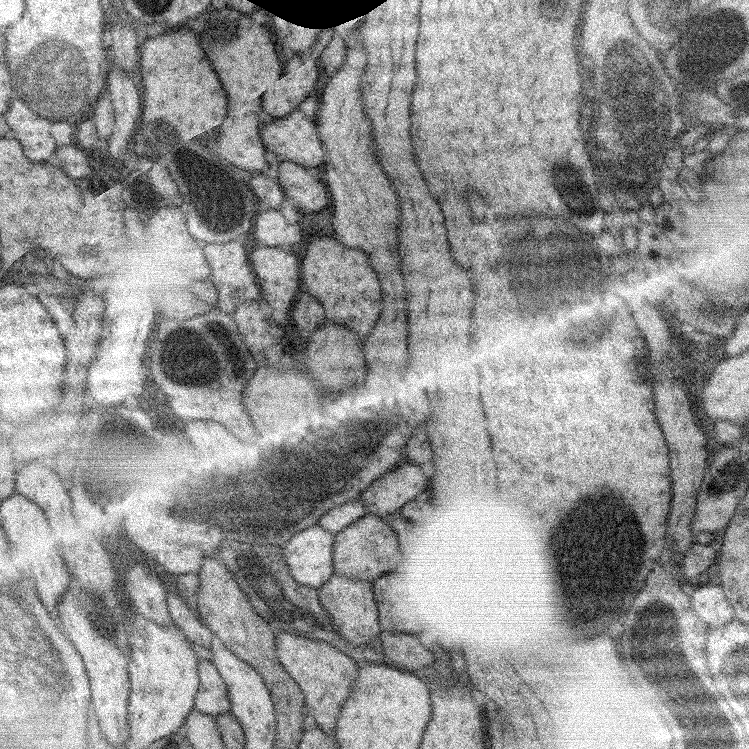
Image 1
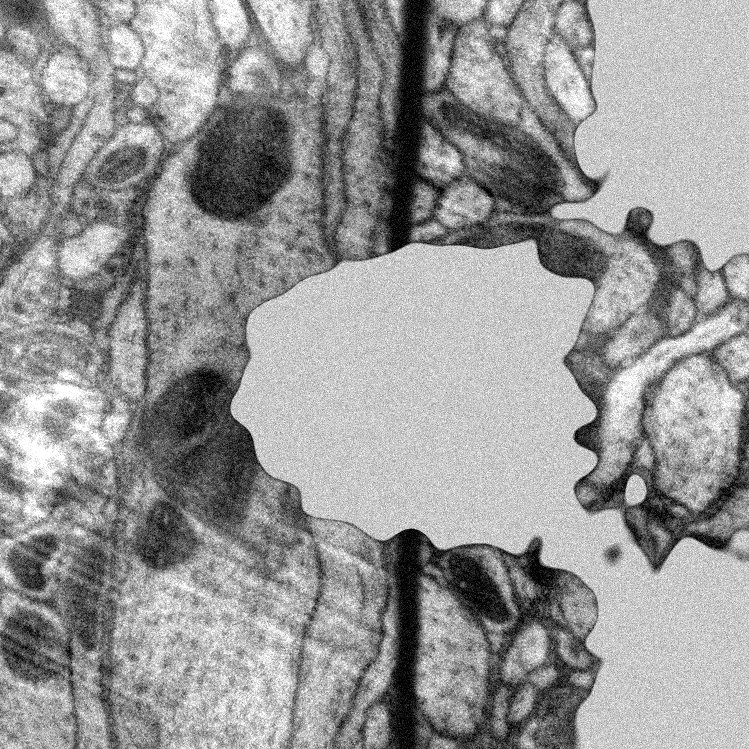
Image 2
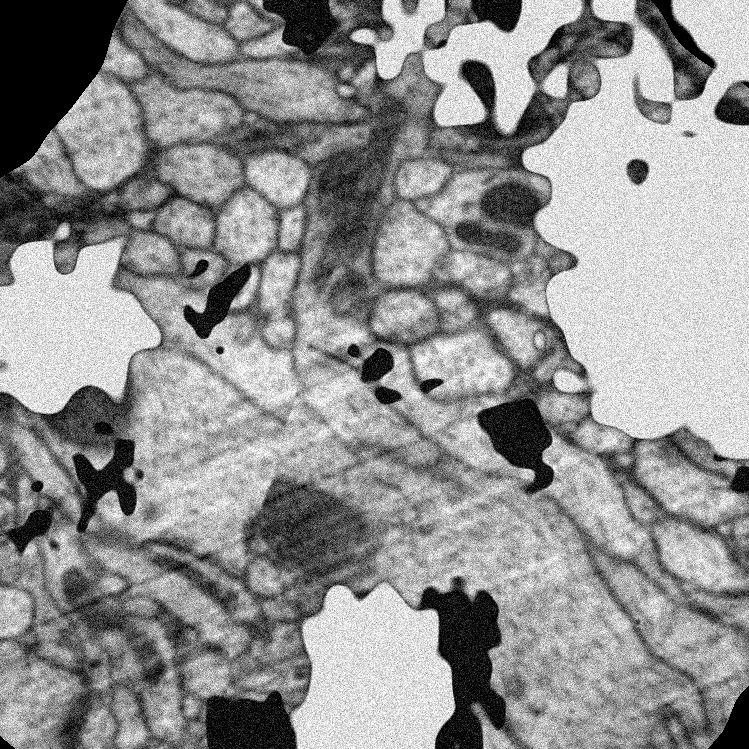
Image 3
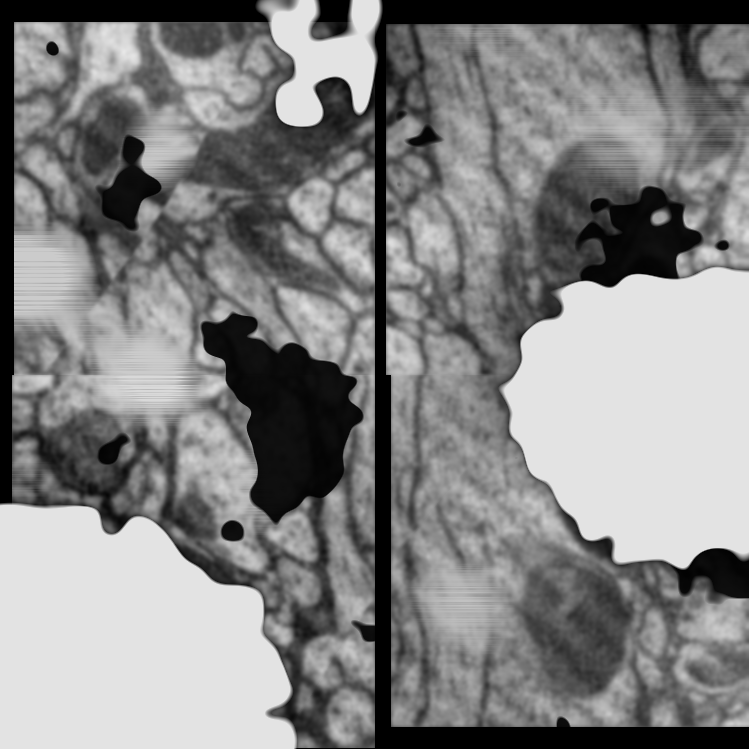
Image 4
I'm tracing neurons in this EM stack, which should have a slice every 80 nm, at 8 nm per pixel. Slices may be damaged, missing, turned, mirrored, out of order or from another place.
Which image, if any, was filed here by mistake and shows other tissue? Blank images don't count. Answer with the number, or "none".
none

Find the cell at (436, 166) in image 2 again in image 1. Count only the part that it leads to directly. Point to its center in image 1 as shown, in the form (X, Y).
(351, 604)

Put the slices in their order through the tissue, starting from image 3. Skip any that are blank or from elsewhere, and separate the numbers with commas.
3, 1, 4, 2

